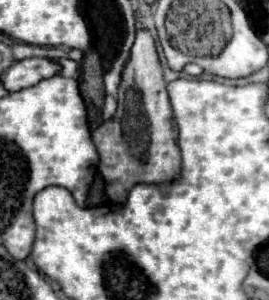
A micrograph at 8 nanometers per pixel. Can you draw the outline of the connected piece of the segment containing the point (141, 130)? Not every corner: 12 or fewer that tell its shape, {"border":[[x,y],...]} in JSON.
{"border":[[138,26],[118,110],[92,132],[112,202],[180,180],[154,38]]}

